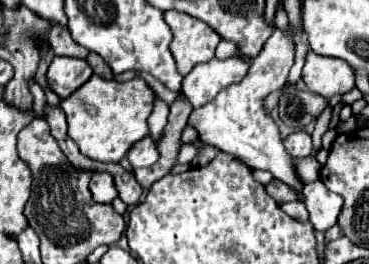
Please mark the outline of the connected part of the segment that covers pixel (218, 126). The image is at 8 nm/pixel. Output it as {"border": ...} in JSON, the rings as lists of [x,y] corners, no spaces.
{"border":[[[291,24],[287,26],[287,30],[275,28],[273,36],[265,42],[259,56],[255,56],[251,60],[249,74],[243,78],[243,82],[221,90],[221,94],[217,94],[217,98],[213,98],[213,102],[201,106],[201,110],[193,110],[189,116],[189,124],[199,132],[203,142],[213,144],[213,146],[221,148],[223,152],[237,156],[249,168],[269,170],[277,180],[281,180],[301,192],[303,184],[299,182],[299,178],[293,170],[291,156],[285,152],[285,148],[281,144],[279,130],[277,130],[273,118],[267,116],[263,110],[263,98],[287,84],[287,74],[295,60],[293,36],[295,36],[295,30]]]}

